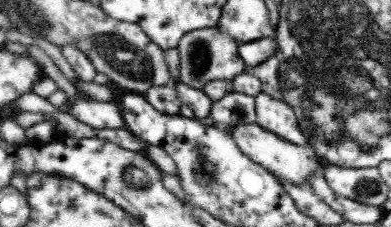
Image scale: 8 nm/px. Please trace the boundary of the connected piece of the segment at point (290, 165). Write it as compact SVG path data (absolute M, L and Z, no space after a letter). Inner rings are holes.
M241 123L233 126L230 132L241 148L241 151L255 163L262 165L280 181L290 181L297 185L309 186L309 177L322 168L323 163L315 155L309 146L295 145L287 140L275 135L273 132L263 129L257 123Z

